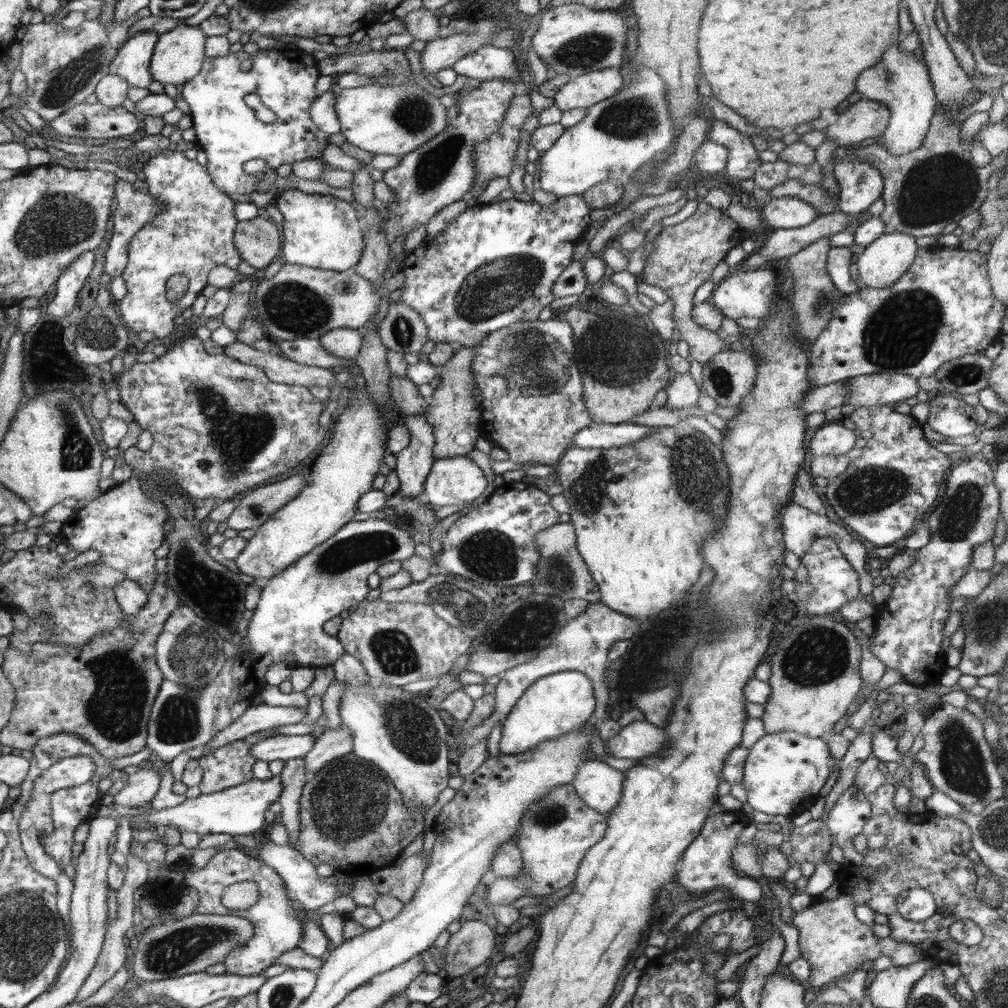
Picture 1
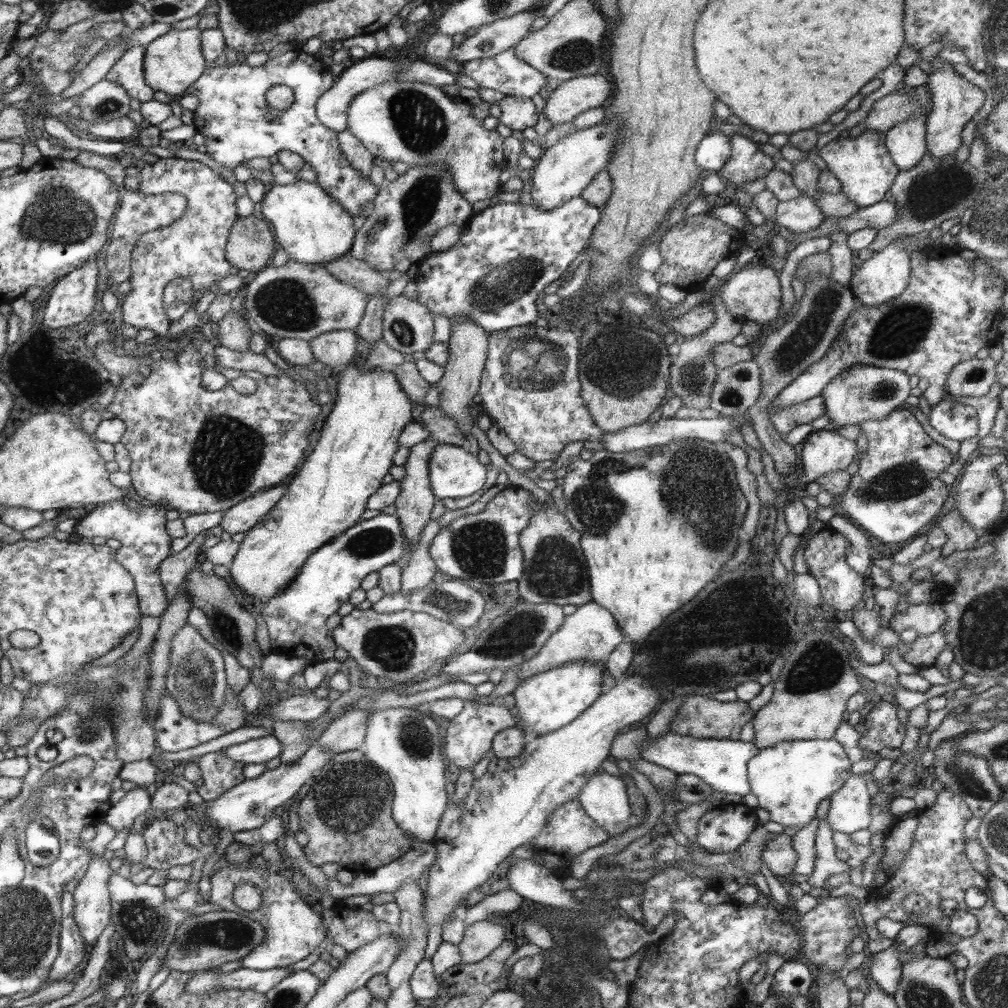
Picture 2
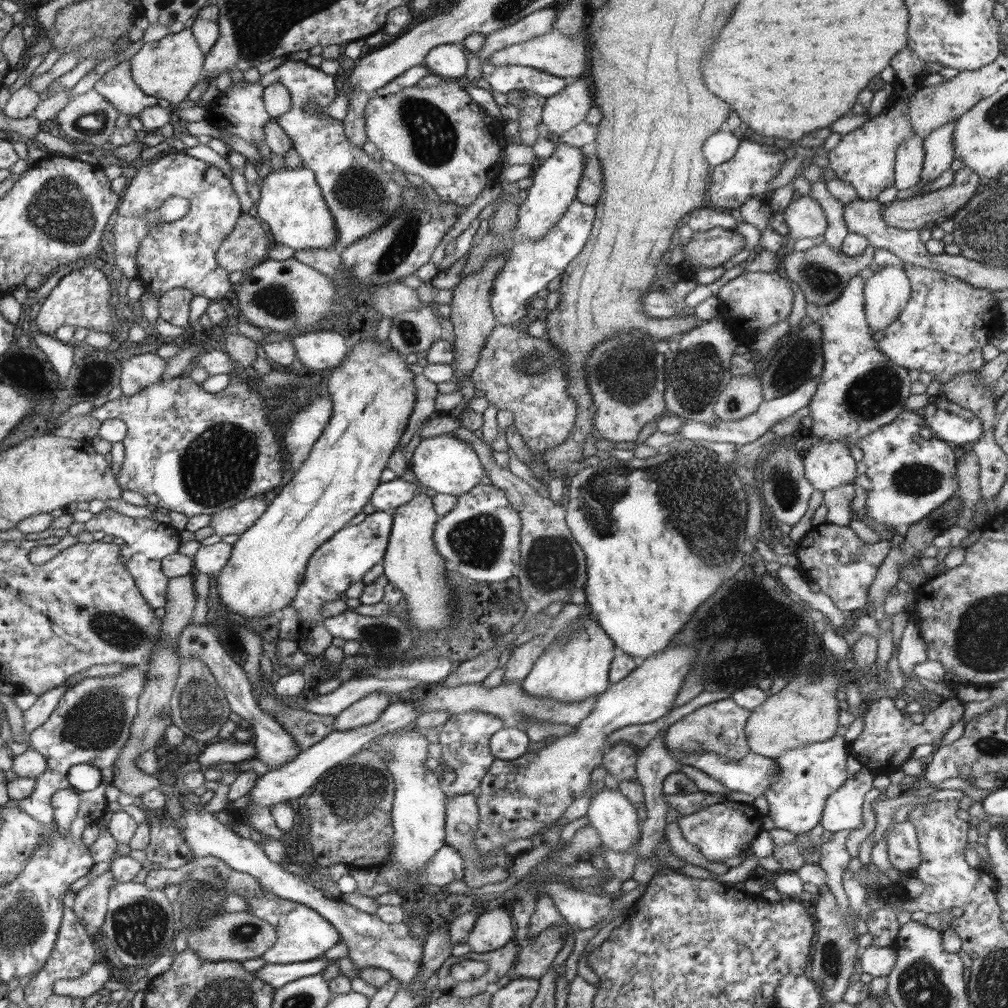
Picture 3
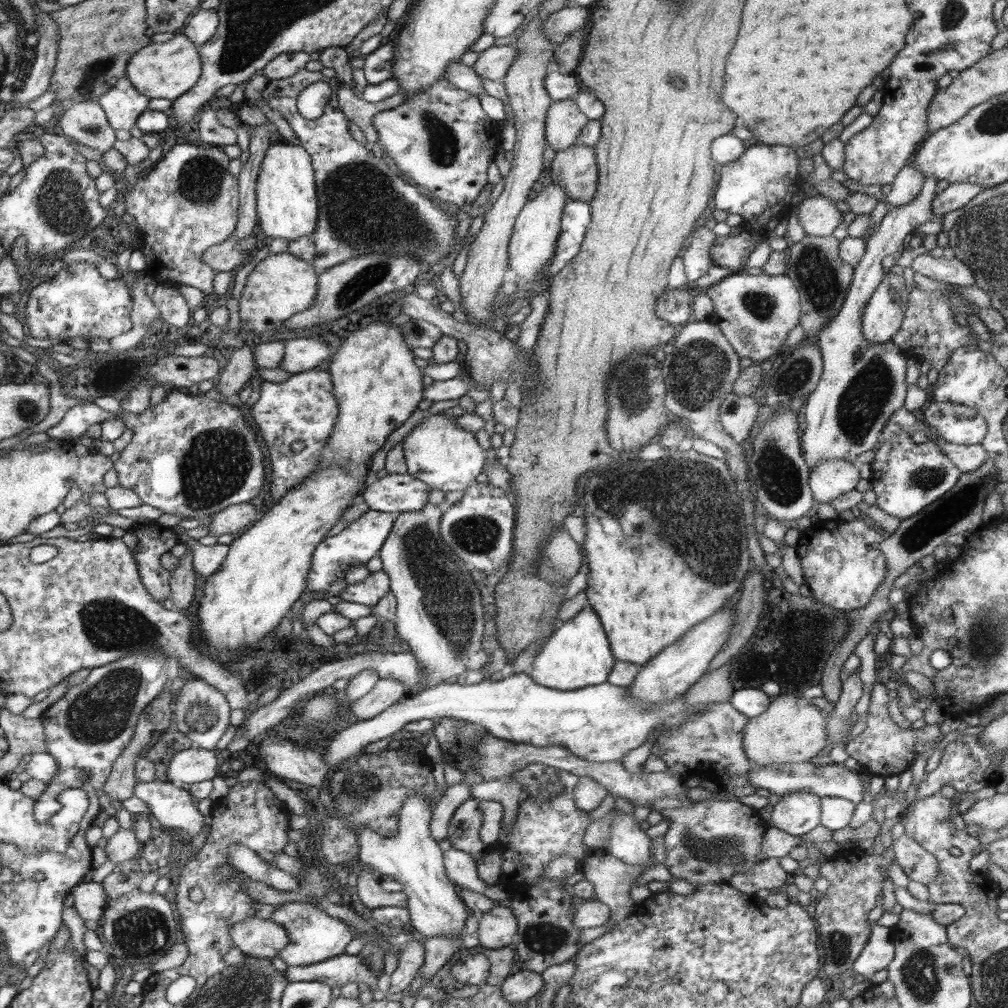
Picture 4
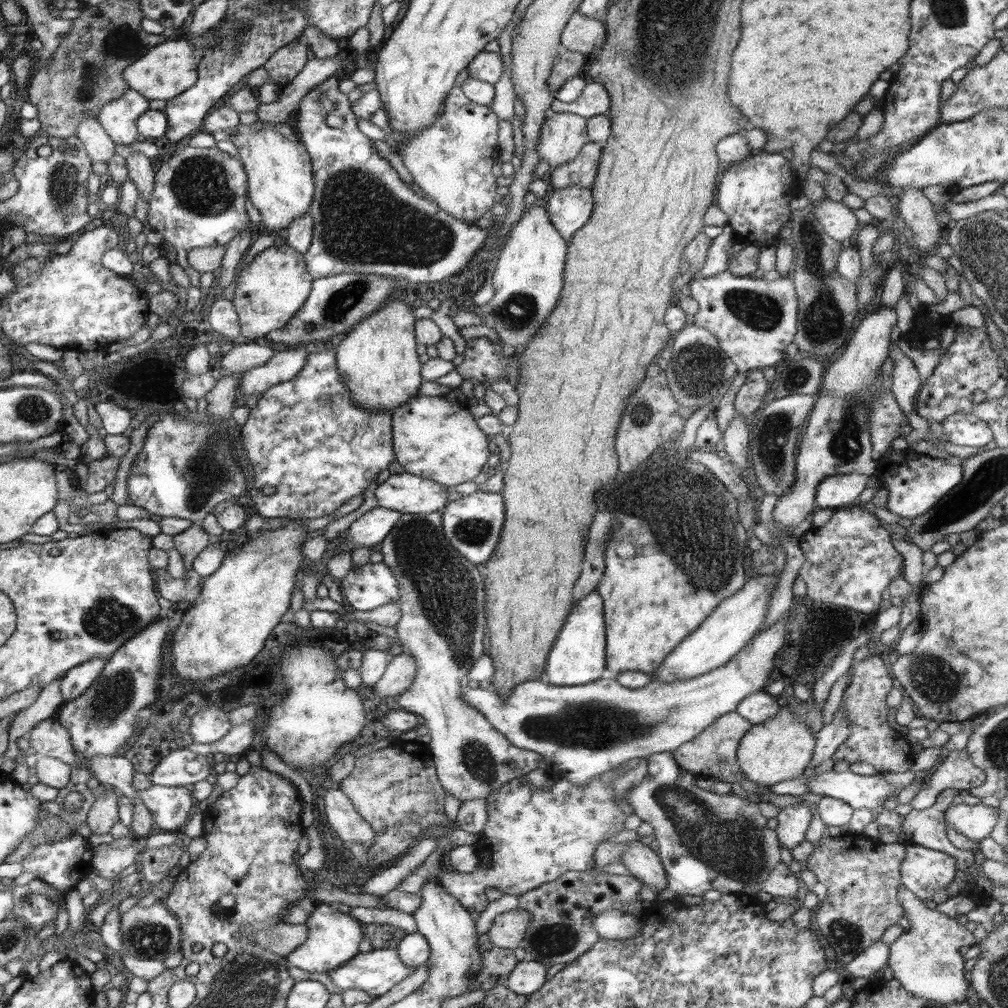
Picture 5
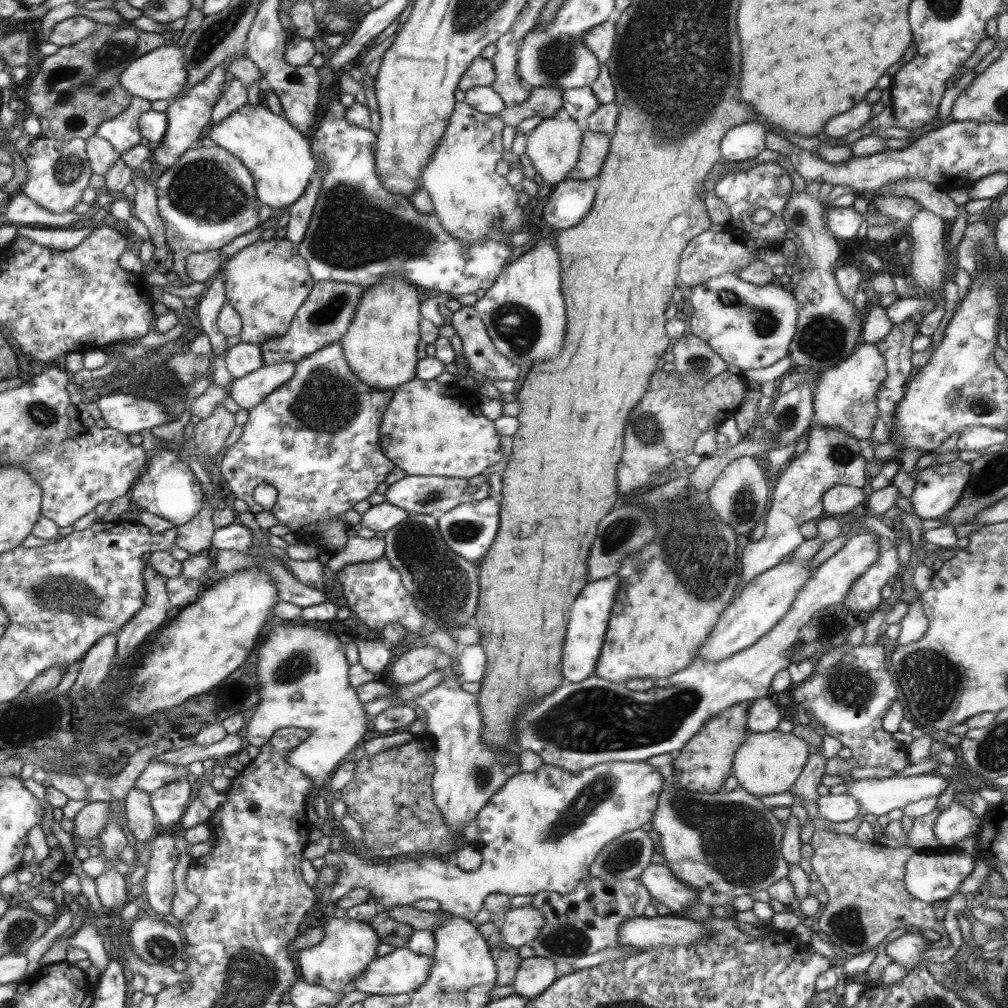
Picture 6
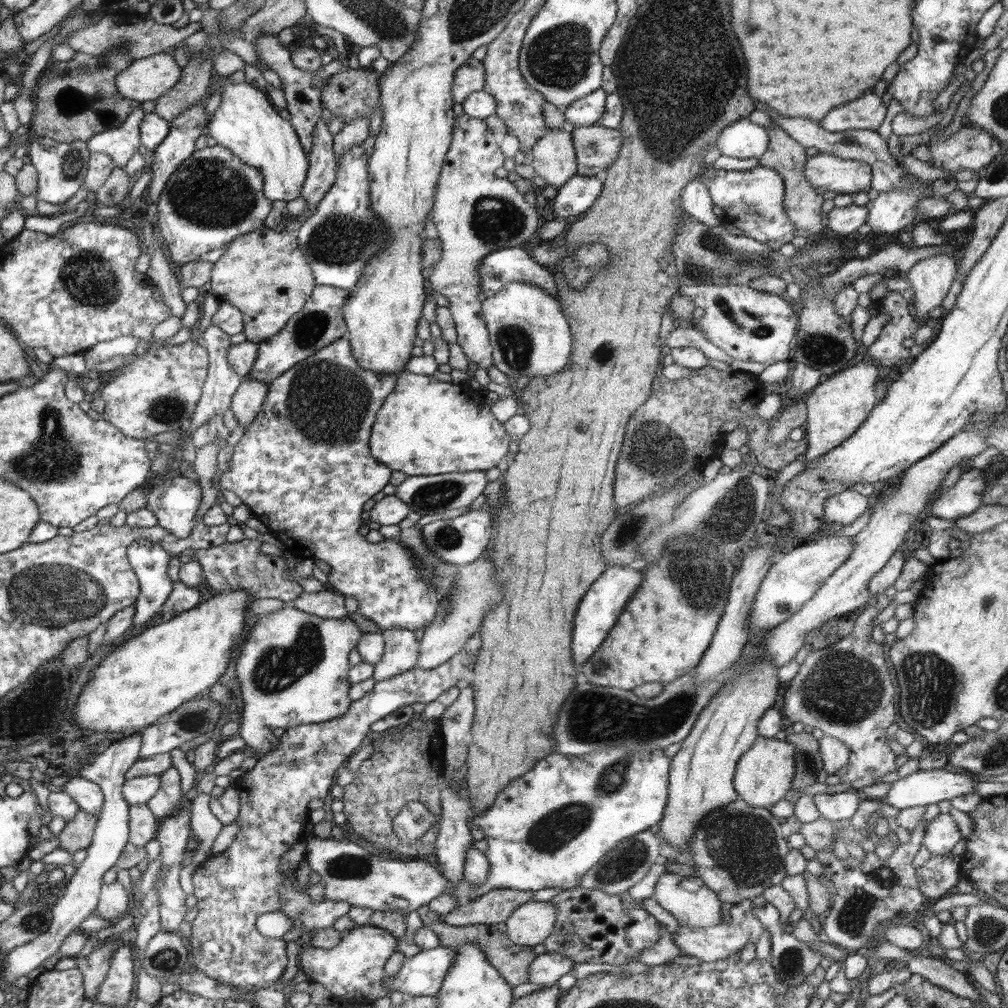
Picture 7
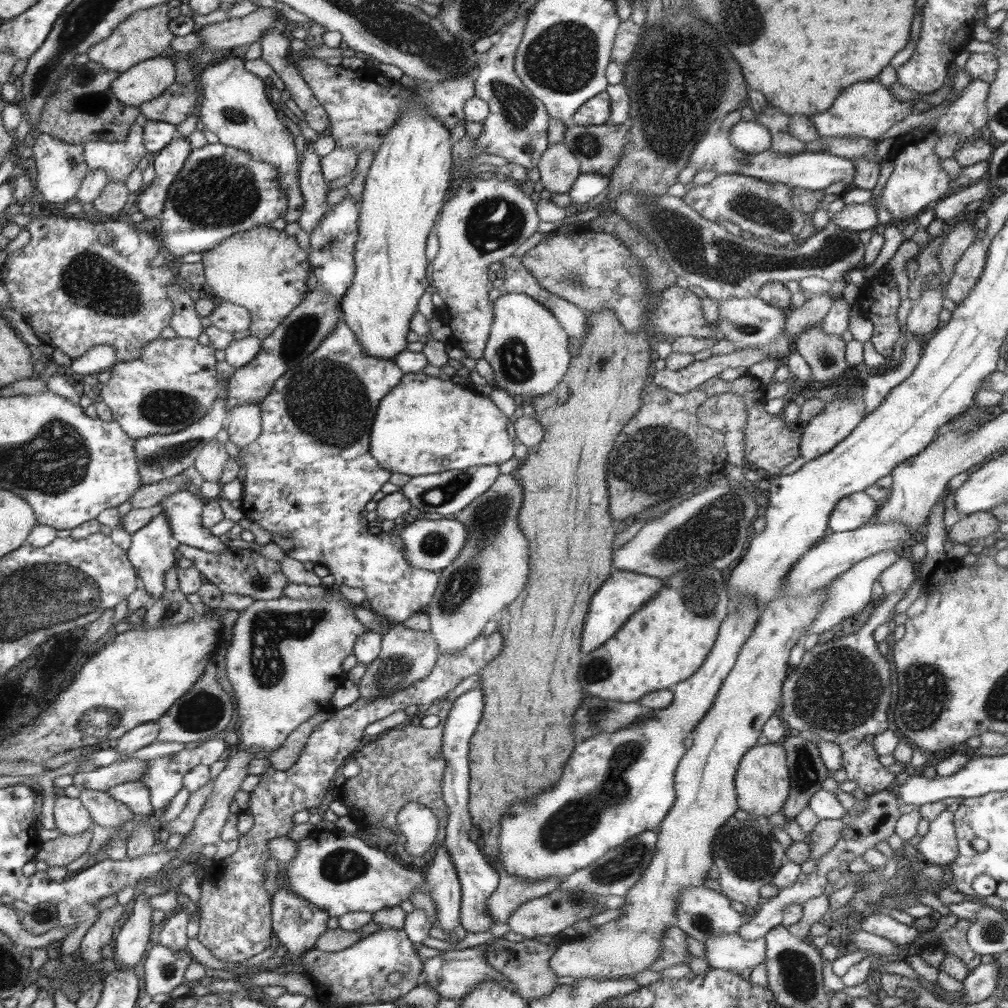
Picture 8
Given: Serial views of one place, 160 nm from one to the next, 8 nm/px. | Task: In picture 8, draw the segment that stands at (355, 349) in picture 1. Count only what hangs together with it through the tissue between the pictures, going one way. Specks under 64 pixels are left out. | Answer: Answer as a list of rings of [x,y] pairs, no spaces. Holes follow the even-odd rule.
[[[258,402],[235,406],[227,418],[228,434],[240,449],[252,445],[261,434],[261,408]]]

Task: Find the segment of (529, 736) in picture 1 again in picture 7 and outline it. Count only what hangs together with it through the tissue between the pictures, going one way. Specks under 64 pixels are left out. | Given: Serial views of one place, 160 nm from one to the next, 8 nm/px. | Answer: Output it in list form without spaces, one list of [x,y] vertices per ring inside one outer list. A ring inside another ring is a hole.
[[[614,565],[612,568],[607,568],[607,572],[588,589],[587,594],[582,598],[584,602],[580,602],[574,620],[572,652],[576,666],[586,662],[600,648],[628,601],[639,590],[643,580],[643,574],[637,565]]]

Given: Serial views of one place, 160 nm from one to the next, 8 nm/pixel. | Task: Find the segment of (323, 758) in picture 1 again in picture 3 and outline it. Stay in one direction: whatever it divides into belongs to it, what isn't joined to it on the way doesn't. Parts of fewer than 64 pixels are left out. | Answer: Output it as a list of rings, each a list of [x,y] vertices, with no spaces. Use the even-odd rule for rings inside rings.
[[[370,693],[343,710],[336,717],[334,728],[339,731],[347,731],[372,724],[380,718],[380,715],[392,702],[390,693]]]

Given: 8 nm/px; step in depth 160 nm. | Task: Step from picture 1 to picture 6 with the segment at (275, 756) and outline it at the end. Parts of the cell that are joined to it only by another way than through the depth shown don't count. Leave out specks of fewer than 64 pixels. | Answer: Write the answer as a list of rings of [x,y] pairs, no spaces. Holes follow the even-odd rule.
[[[153,760],[136,779],[133,788],[143,790],[151,795],[157,788],[162,788],[173,780],[187,778],[188,773],[190,774],[190,771],[186,766],[176,766]]]

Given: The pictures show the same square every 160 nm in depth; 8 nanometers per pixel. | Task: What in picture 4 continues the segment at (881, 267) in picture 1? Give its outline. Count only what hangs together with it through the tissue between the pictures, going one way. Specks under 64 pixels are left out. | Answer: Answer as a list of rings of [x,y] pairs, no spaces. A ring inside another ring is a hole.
[[[886,273],[862,313],[862,336],[869,344],[890,341],[901,327],[909,293],[904,277]]]

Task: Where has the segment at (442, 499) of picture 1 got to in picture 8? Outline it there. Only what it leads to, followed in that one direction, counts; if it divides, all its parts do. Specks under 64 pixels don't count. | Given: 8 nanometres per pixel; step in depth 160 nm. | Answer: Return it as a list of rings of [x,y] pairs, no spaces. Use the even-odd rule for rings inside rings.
[[[422,372],[408,373],[379,402],[376,422],[371,428],[370,454],[378,460],[380,467],[392,473],[408,474],[411,478],[474,466],[501,465],[514,456],[514,444],[506,432],[506,426],[506,414],[494,406],[490,397],[482,396],[474,387],[441,380]]]

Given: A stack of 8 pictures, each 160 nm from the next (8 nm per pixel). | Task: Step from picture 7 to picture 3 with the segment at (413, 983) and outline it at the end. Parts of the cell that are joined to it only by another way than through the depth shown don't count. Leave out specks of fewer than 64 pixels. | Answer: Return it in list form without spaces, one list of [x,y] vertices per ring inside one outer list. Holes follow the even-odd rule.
[[[316,959],[311,962],[302,962],[295,964],[266,964],[262,969],[256,971],[256,976],[271,984],[274,988],[282,988],[290,982],[295,982],[300,978],[310,977],[314,975],[323,975],[324,969],[330,965],[331,960]]]

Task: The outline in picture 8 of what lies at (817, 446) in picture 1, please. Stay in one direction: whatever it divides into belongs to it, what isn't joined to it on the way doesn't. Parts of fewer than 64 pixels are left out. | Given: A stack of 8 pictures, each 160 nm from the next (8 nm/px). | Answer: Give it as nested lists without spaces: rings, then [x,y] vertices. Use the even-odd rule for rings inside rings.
[[[866,491],[856,492],[842,498],[829,516],[833,532],[856,530],[876,518],[880,504]]]

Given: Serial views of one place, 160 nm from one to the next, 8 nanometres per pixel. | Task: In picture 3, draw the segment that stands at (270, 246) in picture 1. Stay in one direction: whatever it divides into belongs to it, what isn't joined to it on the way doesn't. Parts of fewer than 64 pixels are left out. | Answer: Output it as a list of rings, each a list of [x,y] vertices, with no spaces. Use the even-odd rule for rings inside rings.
[[[245,212],[236,222],[236,227],[220,245],[216,258],[228,272],[238,272],[255,267],[266,260],[268,248],[272,244],[272,233],[264,228],[256,218]]]

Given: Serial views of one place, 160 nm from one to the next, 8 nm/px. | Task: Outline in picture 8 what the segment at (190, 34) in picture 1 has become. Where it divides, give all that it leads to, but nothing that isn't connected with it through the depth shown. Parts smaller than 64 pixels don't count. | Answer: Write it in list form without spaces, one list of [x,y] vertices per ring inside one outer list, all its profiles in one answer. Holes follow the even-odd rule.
[[[152,57],[120,74],[111,83],[111,90],[126,106],[139,107],[164,94],[174,82],[174,62],[166,57]]]

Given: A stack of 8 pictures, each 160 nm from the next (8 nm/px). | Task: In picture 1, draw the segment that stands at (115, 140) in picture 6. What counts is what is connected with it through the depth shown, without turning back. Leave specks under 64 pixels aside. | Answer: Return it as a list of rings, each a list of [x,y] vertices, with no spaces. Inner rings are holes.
[[[143,30],[126,40],[110,64],[110,74],[120,76],[131,87],[148,89],[154,80],[150,62],[158,40],[155,30]]]

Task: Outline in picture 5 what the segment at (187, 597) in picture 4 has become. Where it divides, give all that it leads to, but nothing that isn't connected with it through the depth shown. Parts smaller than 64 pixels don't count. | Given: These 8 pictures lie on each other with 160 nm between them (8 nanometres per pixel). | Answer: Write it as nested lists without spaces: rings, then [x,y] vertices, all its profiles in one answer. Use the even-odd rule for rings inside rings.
[[[199,522],[173,536],[174,548],[182,555],[184,562],[184,575],[193,570],[193,563],[198,554],[211,545],[208,538],[210,534],[201,527]]]

